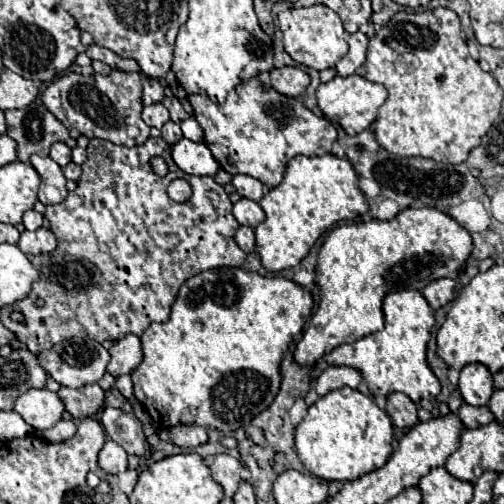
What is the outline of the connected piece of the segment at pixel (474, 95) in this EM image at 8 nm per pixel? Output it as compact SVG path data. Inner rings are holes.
M435 8L425 12L397 12L379 32L371 38L363 76L387 88L389 98L379 108L375 120L377 142L397 156L423 156L437 162L459 164L465 162L469 152L479 146L481 138L499 116L503 90L497 80L481 70L479 62L469 54L467 42L461 36L461 22L449 8Z

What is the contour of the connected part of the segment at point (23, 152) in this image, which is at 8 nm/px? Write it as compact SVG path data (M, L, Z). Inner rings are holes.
M41 102L7 110L5 118L7 134L19 144L21 162L27 162L31 154L49 156L53 142L65 142L69 138L69 130Z

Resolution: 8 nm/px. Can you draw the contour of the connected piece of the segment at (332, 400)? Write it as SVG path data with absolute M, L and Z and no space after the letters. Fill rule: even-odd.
M343 386L321 396L309 406L307 416L295 430L295 448L303 466L323 480L355 480L381 468L391 456L393 424L373 398Z

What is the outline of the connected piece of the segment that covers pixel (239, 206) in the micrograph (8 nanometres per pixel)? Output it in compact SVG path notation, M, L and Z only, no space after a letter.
M241 198L241 200L233 206L233 216L237 218L239 224L251 226L251 228L257 226L257 224L261 224L261 222L265 220L263 208L261 208L257 202L247 200L247 198Z

